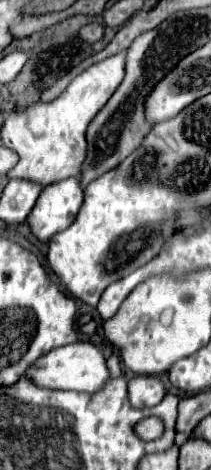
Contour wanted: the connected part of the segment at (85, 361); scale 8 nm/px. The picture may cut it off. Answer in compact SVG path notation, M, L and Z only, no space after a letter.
M78 341L78 343L52 349L52 353L40 357L28 369L28 377L40 387L68 389L68 391L80 391L80 393L90 393L90 395L98 393L98 389L104 389L104 385L112 379L108 365L106 365L104 351L90 341Z

